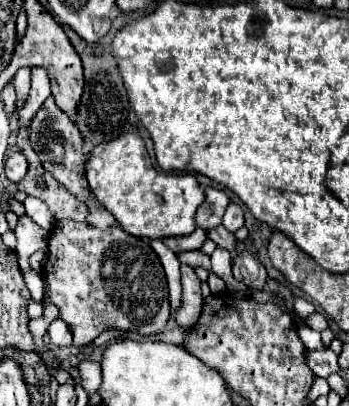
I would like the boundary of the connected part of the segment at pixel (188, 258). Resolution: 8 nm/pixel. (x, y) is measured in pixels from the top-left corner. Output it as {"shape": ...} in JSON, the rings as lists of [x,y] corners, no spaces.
{"shape":[[[195,250],[195,252],[179,252],[177,258],[179,258],[181,264],[189,264],[189,266],[193,266],[193,268],[195,268],[195,266],[203,266],[205,270],[211,272],[209,256],[205,256],[205,254],[199,252],[199,250]]]}

